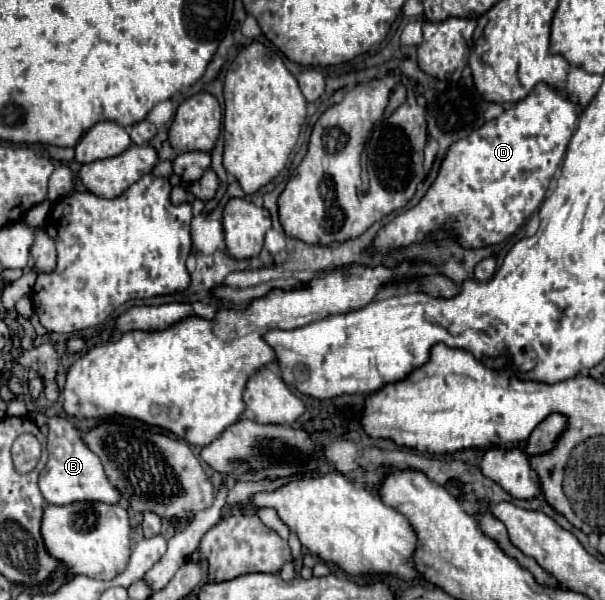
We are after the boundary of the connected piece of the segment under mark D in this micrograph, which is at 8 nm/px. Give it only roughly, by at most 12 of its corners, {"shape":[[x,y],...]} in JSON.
{"shape":[[548,84],[454,142],[374,248],[506,240],[540,208],[578,104]]}

